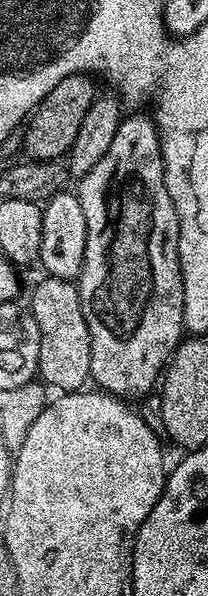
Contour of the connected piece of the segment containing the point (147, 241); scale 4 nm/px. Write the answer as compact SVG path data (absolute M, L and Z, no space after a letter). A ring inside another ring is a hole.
M125 115L118 126L118 134L114 134L114 142L110 142L110 150L106 150L106 154L102 154L102 158L98 158L98 162L94 162L94 166L84 175L79 184L78 195L82 214L86 214L86 254L84 255L84 265L78 277L78 287L82 302L82 314L86 318L86 326L90 330L90 342L92 343L90 380L97 389L106 391L112 396L143 398L157 387L158 377L167 369L168 362L172 359L172 353L180 347L182 337L186 332L184 326L184 279L180 273L180 255L178 254L180 223L174 202L166 190L164 159L160 153L160 135L156 133L155 119L151 115Z

